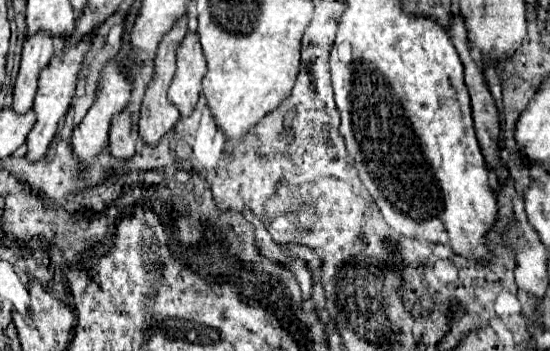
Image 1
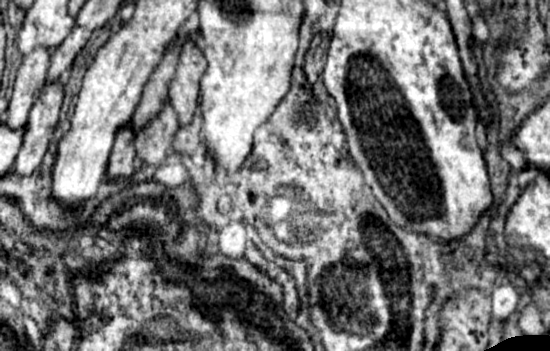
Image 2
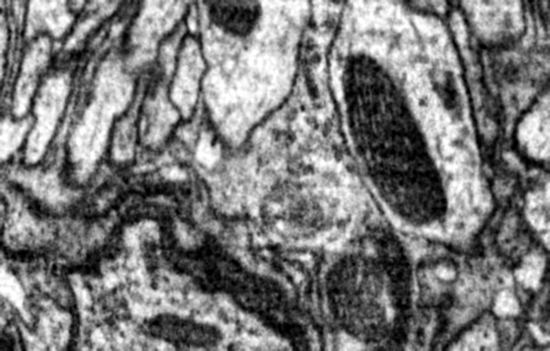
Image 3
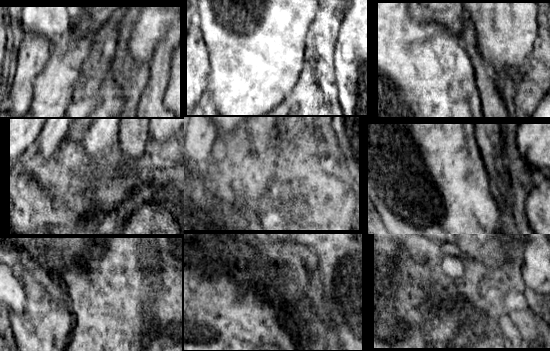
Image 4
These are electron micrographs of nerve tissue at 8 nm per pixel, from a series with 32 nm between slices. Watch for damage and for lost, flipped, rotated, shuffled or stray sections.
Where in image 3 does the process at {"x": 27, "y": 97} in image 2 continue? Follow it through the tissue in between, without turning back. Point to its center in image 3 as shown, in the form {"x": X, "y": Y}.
{"x": 37, "y": 59}

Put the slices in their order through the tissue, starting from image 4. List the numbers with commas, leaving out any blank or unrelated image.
4, 1, 3, 2

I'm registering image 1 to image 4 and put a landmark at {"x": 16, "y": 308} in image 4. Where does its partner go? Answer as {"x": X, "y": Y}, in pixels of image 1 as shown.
{"x": 18, "y": 304}

